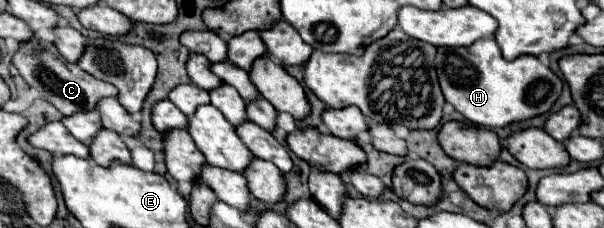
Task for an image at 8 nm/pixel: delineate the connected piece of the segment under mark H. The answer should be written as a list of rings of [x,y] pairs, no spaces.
[[[493,38],[479,40],[471,48],[439,48],[435,66],[445,100],[471,124],[485,128],[505,128],[547,114],[563,92],[563,82],[535,56],[507,62]]]

